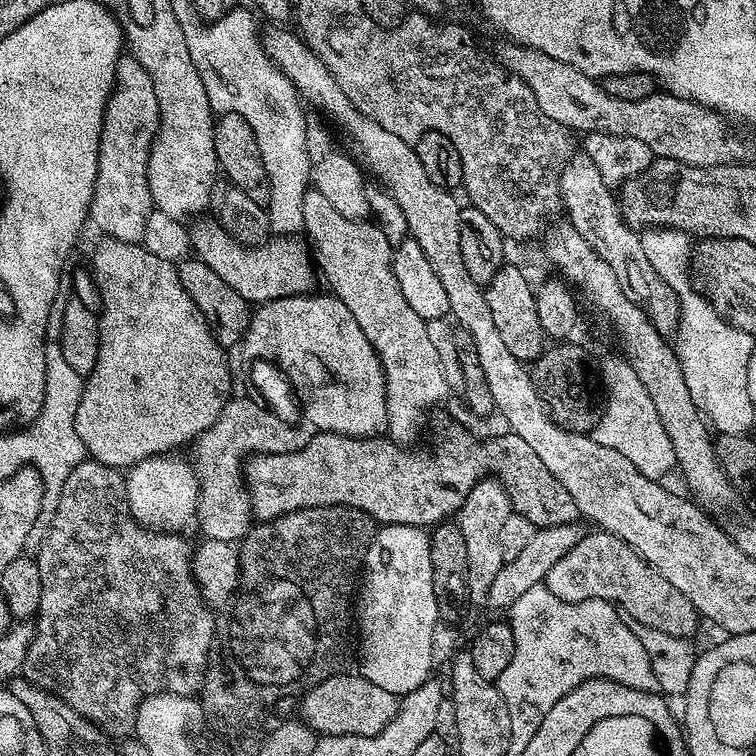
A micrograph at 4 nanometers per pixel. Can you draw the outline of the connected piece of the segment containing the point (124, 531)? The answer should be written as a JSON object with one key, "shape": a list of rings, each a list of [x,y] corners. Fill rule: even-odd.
{"shape":[[[86,458],[66,478],[66,482],[60,488],[60,497],[55,510],[50,514],[52,525],[40,544],[40,549],[34,552],[34,559],[38,566],[38,574],[42,578],[42,598],[40,610],[34,617],[34,631],[32,641],[28,647],[28,653],[24,659],[22,669],[23,679],[37,684],[39,688],[60,696],[78,714],[82,714],[99,726],[109,737],[120,738],[133,731],[136,719],[136,710],[140,703],[149,696],[167,694],[169,696],[188,697],[196,691],[200,679],[200,672],[204,663],[204,652],[207,651],[208,636],[211,631],[211,621],[205,612],[203,602],[221,604],[235,597],[240,587],[240,554],[235,543],[227,544],[221,540],[205,539],[204,545],[196,552],[196,585],[194,577],[188,573],[188,544],[176,534],[153,534],[149,529],[141,528],[140,523],[130,514],[130,506],[126,498],[126,486],[124,485],[125,473],[119,468],[111,468],[98,461]]]}

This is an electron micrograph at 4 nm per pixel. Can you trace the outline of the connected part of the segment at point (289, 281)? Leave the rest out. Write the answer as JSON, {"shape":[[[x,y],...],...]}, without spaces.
{"shape":[[[216,218],[208,221],[197,219],[191,225],[190,235],[195,259],[204,260],[206,266],[210,266],[210,270],[230,286],[230,290],[242,294],[249,305],[259,306],[283,296],[303,296],[315,289],[312,287],[316,284],[316,276],[318,280],[318,268],[309,245],[303,239],[277,235],[255,246],[245,246]]]}

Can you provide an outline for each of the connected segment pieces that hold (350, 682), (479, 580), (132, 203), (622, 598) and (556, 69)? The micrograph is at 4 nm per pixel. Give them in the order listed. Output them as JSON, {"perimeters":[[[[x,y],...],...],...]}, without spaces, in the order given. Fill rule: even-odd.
{"perimeters":[[[[357,675],[331,676],[323,687],[312,692],[305,704],[305,715],[317,727],[321,737],[326,736],[376,736],[386,730],[396,716],[400,700],[390,690],[374,686],[366,677]]],[[[495,478],[479,480],[460,507],[458,523],[462,538],[466,542],[466,566],[468,567],[467,599],[476,604],[487,605],[494,578],[502,570],[505,561],[502,558],[501,531],[502,522],[510,518],[512,503],[506,494],[504,485]]],[[[130,54],[121,55],[116,67],[116,84],[112,88],[112,97],[108,100],[102,138],[98,152],[98,178],[94,182],[92,205],[88,211],[91,223],[97,224],[104,231],[105,237],[139,244],[143,241],[148,215],[154,211],[148,185],[148,163],[152,153],[152,144],[160,133],[160,111],[158,110],[158,94],[154,94],[154,82],[146,70],[142,70],[142,62],[138,62]]],[[[603,530],[589,531],[564,558],[550,570],[546,586],[567,604],[583,600],[607,600],[615,604],[628,620],[637,620],[666,634],[692,638],[698,613],[685,596],[658,570],[654,570],[622,538]]],[[[504,42],[498,59],[508,71],[522,78],[522,82],[534,90],[534,98],[538,98],[538,106],[542,106],[542,114],[546,114],[546,118],[554,118],[554,122],[573,133],[605,132],[638,138],[650,146],[653,157],[670,158],[703,168],[749,159],[747,146],[732,133],[733,125],[713,108],[704,108],[664,90],[641,100],[614,98],[606,94],[593,77],[574,70],[574,66],[560,62],[558,58],[550,58],[550,54],[542,54],[542,50],[525,48],[515,42]]]]}

